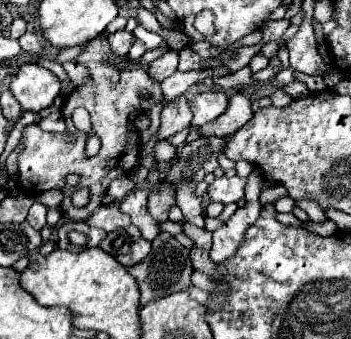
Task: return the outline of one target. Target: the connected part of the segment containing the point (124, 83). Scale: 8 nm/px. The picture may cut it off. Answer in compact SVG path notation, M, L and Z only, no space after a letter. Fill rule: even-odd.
M99 35L93 41L87 43L85 51L81 51L81 55L75 59L79 65L87 67L89 71L89 81L83 83L81 87L77 87L67 103L63 105L63 119L67 123L67 131L75 131L75 141L67 143L65 135L61 133L45 133L39 125L29 125L23 131L23 155L19 155L19 181L23 185L25 191L35 193L37 185L39 191L47 191L47 189L61 189L65 195L65 203L61 203L61 211L65 217L69 217L69 221L87 221L89 215L101 207L101 201L105 197L105 191L109 189L109 183L117 177L129 175L137 163L139 163L139 151L141 151L141 143L139 143L139 133L134 125L135 117L141 113L147 113L153 103L159 101L159 85L155 81L151 81L149 77L149 65L137 65L135 61L127 61L127 69L119 69L117 63L107 63L105 55L115 57L115 53L109 49L109 41L107 35ZM141 89L149 89L153 93L153 99L149 101L141 101L139 99L139 91ZM75 107L87 107L89 115L91 115L91 123L93 123L93 133L101 139L101 149L97 155L87 157L85 155L85 145L87 145L87 133L81 133L75 129L73 121L71 121L71 113ZM69 173L77 173L79 175L79 187L89 187L91 189L91 203L81 209L83 213L69 213L69 209L75 209L71 205L71 195L75 191L75 187L65 183L65 177Z

